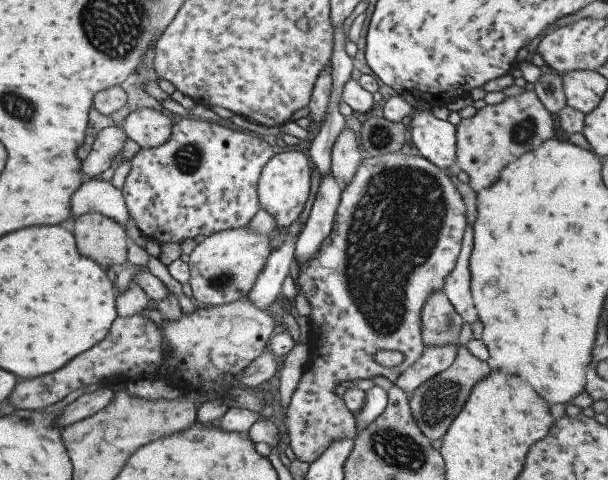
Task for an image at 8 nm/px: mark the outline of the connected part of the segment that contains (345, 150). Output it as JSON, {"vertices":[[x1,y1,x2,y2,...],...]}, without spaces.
{"vertices":[[349,127,339,130,331,148,330,174,342,186,349,184,355,176,355,170,361,162,361,156,355,143,355,136]]}

